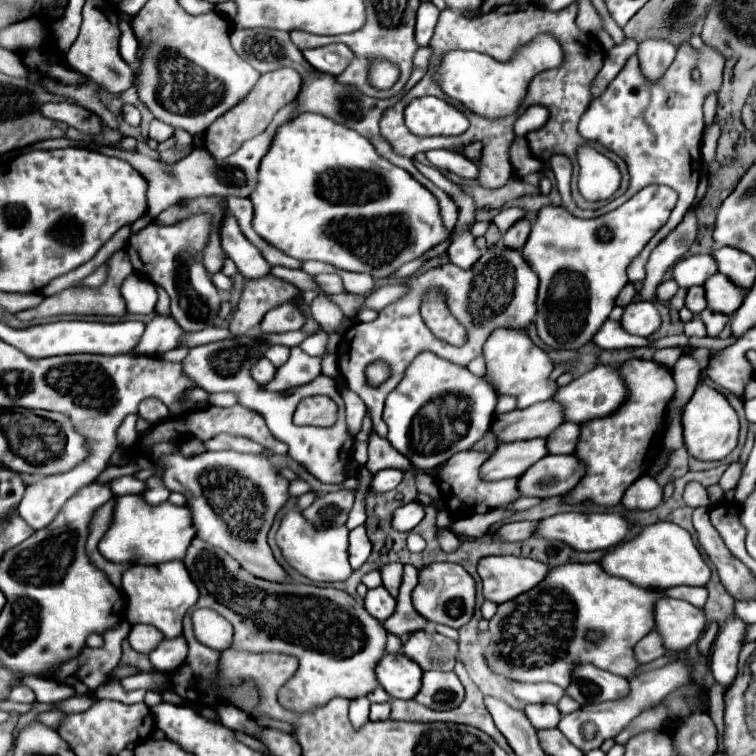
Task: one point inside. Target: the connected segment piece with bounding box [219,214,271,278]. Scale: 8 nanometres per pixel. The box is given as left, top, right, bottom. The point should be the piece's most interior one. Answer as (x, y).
(250, 263)

